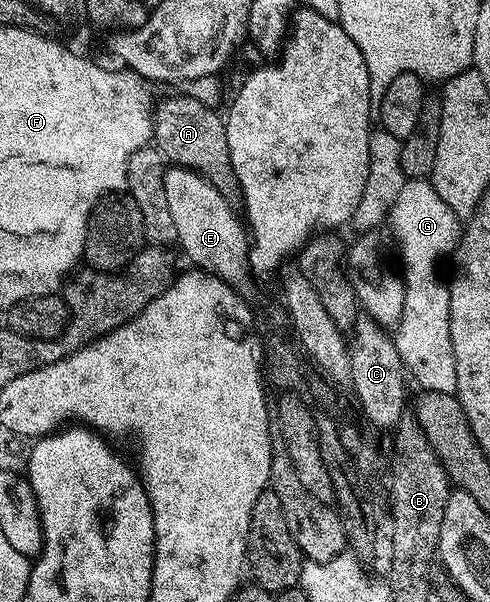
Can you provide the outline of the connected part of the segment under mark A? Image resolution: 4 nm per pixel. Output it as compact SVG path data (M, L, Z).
M187 94L168 96L155 105L152 114L154 144L165 161L181 168L197 172L226 202L233 206L241 203L240 183L234 174L234 162L230 162L230 146L226 142L225 117L216 113L211 104L198 102L198 98Z

